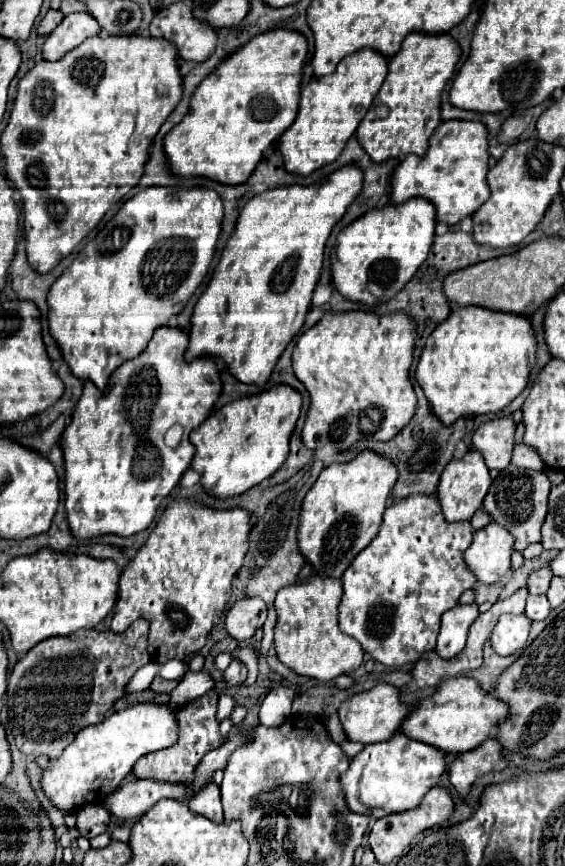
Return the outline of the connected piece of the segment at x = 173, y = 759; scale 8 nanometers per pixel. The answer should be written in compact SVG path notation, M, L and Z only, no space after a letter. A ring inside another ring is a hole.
M211 689L205 695L185 703L183 707L177 709L177 723L179 723L179 739L175 745L149 753L141 757L135 767L133 775L137 779L153 779L153 781L163 781L163 783L183 783L191 785L193 783L193 773L205 753L221 747L227 741L227 735L219 733L219 721L217 721L217 691Z

